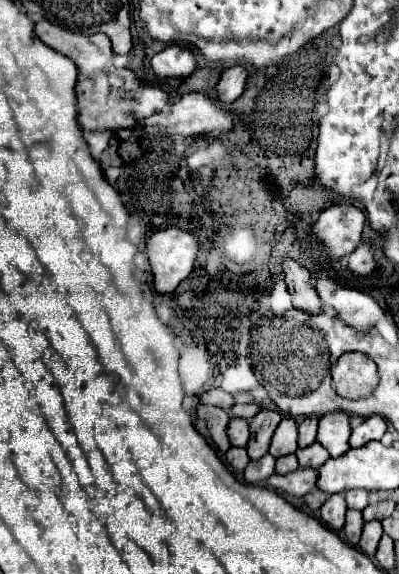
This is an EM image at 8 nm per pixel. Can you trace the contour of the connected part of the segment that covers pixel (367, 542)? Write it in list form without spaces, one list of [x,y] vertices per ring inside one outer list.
[[[379,520],[365,522],[363,534],[361,534],[361,542],[359,542],[361,552],[367,554],[369,558],[373,558],[375,556],[375,550],[377,550],[377,544],[381,540],[381,534],[383,534],[383,528],[381,528],[381,522]]]

